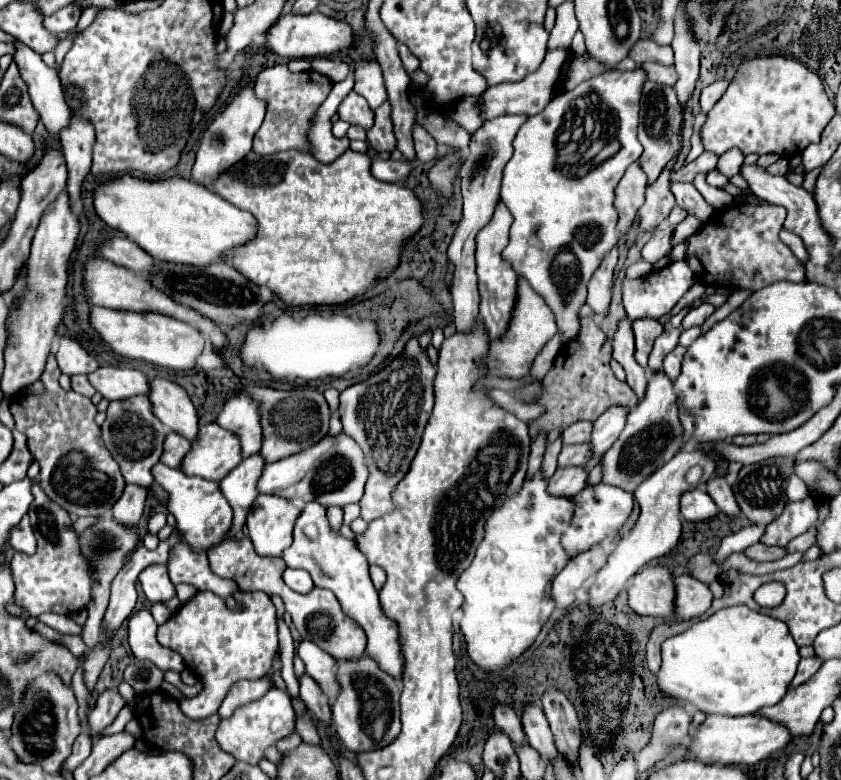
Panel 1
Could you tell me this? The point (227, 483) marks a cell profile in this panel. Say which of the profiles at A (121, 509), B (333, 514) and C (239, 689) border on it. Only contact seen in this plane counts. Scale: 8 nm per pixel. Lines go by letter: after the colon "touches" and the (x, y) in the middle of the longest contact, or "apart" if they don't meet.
A: apart
B: apart
C: apart

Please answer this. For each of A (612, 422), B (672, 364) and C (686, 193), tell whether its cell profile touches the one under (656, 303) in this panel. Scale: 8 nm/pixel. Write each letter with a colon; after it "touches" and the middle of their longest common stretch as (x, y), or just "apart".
A: apart
B: apart
C: apart

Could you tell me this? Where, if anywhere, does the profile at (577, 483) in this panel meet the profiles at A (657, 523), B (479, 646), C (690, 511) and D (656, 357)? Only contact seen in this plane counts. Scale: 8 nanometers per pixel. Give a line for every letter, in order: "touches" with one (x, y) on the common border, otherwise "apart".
A: apart
B: touches (554, 494)
C: apart
D: apart

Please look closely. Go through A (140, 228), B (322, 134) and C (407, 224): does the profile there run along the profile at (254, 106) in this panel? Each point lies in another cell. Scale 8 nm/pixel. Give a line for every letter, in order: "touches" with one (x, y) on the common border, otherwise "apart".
A: touches (200, 183)
B: apart
C: touches (230, 166)

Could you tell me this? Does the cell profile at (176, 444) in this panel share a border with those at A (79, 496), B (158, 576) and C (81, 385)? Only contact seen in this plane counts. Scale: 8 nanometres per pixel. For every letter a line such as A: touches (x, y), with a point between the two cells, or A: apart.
A: apart
B: apart
C: apart

